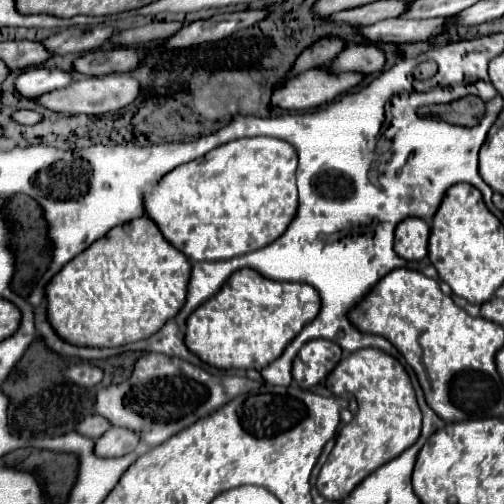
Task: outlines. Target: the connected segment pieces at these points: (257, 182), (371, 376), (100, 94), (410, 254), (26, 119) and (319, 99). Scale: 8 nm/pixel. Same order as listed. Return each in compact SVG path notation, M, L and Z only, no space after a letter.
M243 138L213 148L201 158L177 166L165 174L153 190L145 196L145 216L157 222L157 228L171 246L185 252L189 260L229 260L253 250L259 250L279 238L297 212L297 186L295 186L297 154L293 146L277 138Z
M363 348L345 356L327 376L325 388L335 396L349 392L357 400L353 420L341 428L315 482L317 492L325 500L341 502L367 474L415 444L421 434L421 412L405 368L393 356L377 348Z
M107 74L107 76L83 76L81 80L53 90L49 94L41 94L37 98L33 98L35 104L53 110L53 112L69 112L69 114L105 114L105 112L113 112L119 110L127 104L131 104L141 92L141 86L137 84L137 80L131 74Z
M409 216L395 228L395 252L405 260L421 260L427 256L429 226L425 220Z
M17 110L11 114L11 120L17 124L35 124L41 120L41 114L37 114L33 110Z
M325 68L307 70L287 84L277 88L271 96L271 106L281 110L309 110L317 108L337 94L357 86L365 76L363 74L339 74L333 76Z

